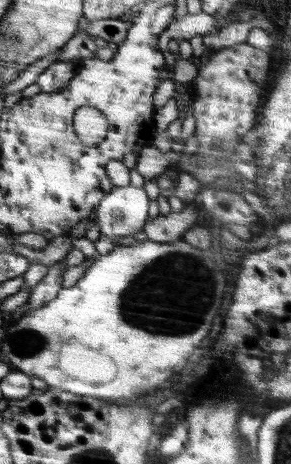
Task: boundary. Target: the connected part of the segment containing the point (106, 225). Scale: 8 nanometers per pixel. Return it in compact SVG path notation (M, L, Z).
M114 187L98 205L96 222L100 236L107 236L115 245L131 240L138 232L143 231L144 223L149 219L148 202L148 195L142 187Z

